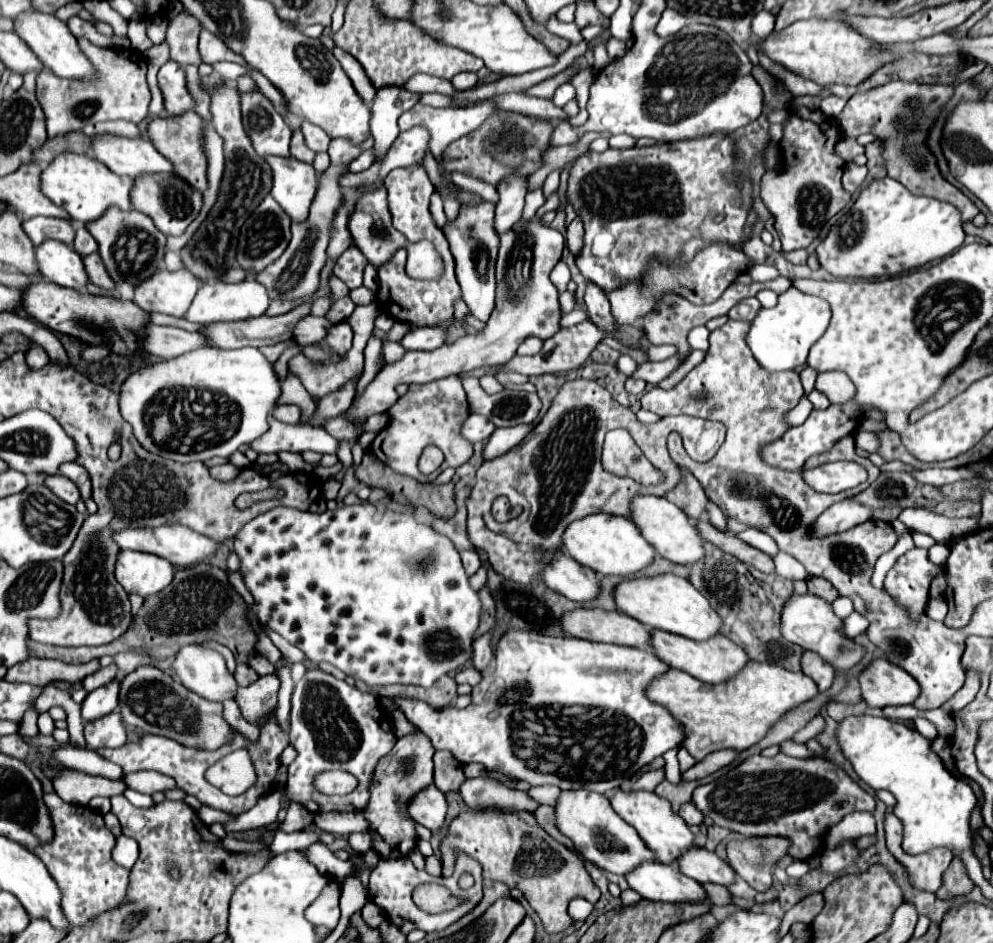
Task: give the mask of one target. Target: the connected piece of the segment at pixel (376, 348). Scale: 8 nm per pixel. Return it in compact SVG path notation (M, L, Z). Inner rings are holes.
M371 335L371 339L367 341L367 347L365 347L365 371L363 371L357 387L361 387L361 389L367 387L367 383L375 377L377 365L379 365L379 357L381 357L381 345L383 345L381 339Z

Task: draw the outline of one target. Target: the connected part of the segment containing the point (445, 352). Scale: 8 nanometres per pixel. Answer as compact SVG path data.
M519 221L501 235L499 257L497 257L497 297L495 309L485 323L485 327L473 335L463 335L451 345L437 347L433 351L407 351L395 365L385 365L385 369L369 383L365 393L357 397L351 405L353 419L371 417L375 413L385 413L397 401L395 387L399 383L431 383L449 375L469 373L479 367L495 367L507 363L523 339L553 337L561 325L561 305L555 285L549 281L549 273L561 259L565 247L565 237L543 225L541 221Z

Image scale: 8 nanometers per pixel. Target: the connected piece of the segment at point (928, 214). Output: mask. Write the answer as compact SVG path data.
M891 177L873 179L861 189L853 207L817 245L819 265L833 277L893 277L955 253L965 239L963 219L951 203L917 197Z

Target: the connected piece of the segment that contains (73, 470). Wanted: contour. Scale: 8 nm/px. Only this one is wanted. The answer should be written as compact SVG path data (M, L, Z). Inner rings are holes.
M63 463L59 467L59 473L65 475L67 479L71 479L77 485L83 499L91 497L91 479L89 479L87 469L83 465L79 465L79 463Z

